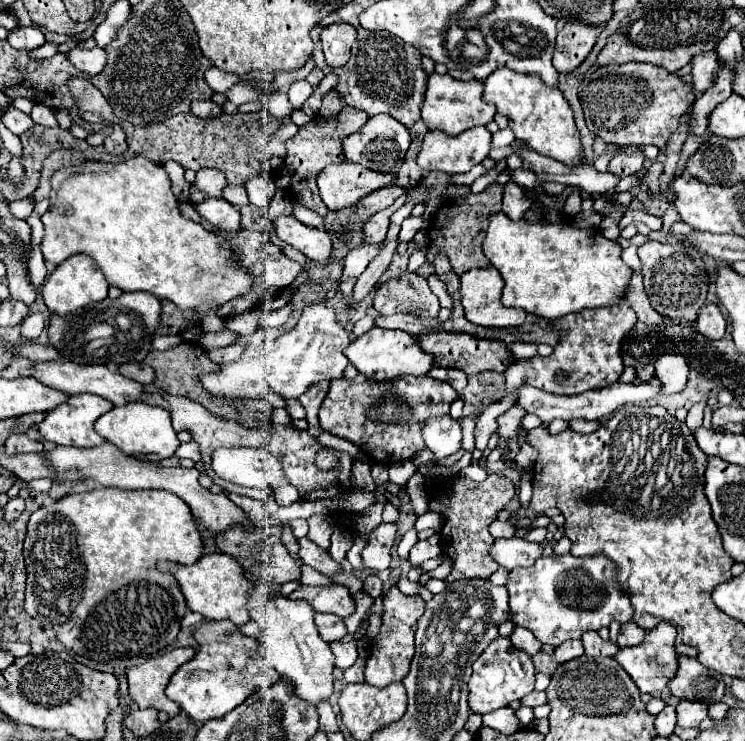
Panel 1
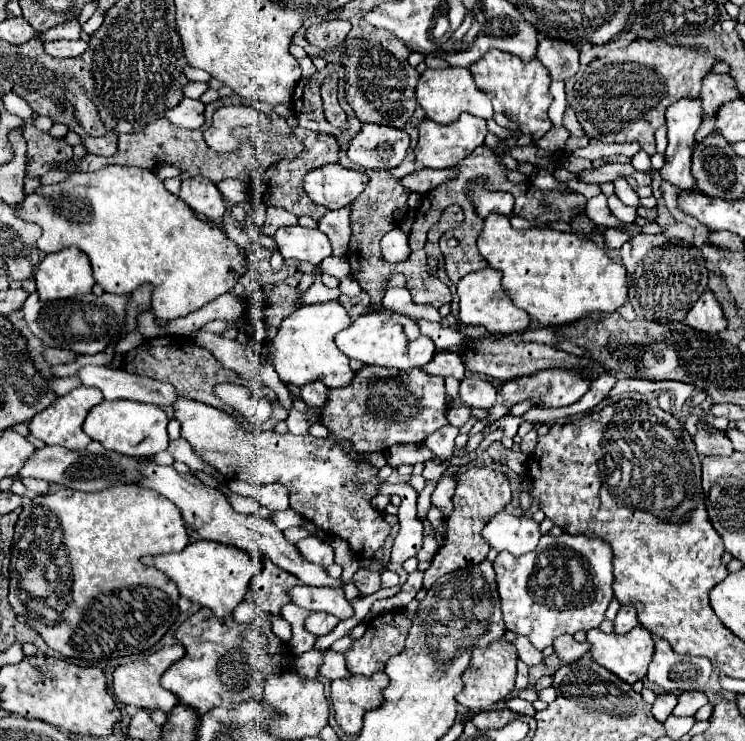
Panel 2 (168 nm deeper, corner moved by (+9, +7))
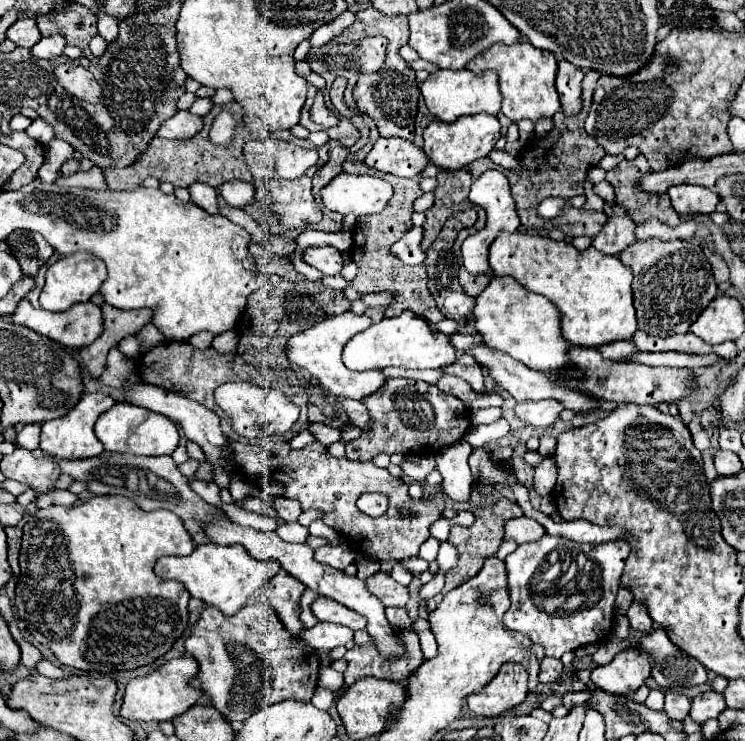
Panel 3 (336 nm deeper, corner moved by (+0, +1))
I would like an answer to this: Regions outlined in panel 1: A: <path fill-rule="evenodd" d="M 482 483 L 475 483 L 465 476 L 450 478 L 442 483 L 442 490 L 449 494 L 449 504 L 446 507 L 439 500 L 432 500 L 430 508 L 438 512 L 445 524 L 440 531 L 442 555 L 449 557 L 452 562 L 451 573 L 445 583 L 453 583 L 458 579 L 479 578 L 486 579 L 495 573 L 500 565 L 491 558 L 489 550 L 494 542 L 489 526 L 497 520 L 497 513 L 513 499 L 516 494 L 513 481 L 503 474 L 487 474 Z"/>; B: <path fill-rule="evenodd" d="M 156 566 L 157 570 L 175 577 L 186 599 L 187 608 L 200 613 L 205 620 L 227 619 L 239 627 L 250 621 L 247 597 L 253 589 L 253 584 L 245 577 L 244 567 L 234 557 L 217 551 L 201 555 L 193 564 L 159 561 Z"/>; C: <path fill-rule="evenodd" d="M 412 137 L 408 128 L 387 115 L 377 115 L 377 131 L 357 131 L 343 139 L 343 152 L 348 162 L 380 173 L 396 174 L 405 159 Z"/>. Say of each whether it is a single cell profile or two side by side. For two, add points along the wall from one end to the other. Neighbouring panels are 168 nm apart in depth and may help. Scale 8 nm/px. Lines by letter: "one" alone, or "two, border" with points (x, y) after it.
A: one
B: one
C: one

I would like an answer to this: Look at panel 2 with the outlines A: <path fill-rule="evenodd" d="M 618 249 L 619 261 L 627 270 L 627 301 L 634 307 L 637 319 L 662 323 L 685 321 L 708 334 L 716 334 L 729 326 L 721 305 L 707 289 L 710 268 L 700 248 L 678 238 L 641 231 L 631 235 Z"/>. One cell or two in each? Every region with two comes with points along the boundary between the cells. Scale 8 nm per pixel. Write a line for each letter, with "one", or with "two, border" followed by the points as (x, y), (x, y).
A: two, border (707, 289), (687, 311), (685, 320)

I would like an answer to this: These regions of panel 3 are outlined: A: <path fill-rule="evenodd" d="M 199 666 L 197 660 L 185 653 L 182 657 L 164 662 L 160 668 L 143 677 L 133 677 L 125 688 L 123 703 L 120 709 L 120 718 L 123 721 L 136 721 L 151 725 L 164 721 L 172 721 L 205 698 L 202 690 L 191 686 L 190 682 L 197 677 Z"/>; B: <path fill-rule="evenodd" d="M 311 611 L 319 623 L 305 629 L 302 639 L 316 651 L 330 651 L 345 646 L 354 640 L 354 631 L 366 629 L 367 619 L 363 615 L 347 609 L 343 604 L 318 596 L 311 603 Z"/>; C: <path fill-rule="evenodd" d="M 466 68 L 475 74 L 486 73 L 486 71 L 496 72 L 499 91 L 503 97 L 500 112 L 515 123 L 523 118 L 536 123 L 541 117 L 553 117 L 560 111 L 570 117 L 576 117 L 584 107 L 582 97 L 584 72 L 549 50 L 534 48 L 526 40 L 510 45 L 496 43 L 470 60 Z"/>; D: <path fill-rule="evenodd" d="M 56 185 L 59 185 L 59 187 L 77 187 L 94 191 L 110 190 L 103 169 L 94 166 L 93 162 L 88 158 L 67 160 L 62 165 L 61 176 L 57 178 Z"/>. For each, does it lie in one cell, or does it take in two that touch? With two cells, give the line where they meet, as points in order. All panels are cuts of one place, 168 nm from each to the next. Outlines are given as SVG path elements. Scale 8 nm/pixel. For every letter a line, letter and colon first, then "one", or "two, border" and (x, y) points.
A: one
B: two, border (319, 621), (346, 625), (353, 631)
C: two, border (559, 58), (557, 60), (555, 88), (562, 110)
D: two, border (93, 164), (87, 170), (61, 176)

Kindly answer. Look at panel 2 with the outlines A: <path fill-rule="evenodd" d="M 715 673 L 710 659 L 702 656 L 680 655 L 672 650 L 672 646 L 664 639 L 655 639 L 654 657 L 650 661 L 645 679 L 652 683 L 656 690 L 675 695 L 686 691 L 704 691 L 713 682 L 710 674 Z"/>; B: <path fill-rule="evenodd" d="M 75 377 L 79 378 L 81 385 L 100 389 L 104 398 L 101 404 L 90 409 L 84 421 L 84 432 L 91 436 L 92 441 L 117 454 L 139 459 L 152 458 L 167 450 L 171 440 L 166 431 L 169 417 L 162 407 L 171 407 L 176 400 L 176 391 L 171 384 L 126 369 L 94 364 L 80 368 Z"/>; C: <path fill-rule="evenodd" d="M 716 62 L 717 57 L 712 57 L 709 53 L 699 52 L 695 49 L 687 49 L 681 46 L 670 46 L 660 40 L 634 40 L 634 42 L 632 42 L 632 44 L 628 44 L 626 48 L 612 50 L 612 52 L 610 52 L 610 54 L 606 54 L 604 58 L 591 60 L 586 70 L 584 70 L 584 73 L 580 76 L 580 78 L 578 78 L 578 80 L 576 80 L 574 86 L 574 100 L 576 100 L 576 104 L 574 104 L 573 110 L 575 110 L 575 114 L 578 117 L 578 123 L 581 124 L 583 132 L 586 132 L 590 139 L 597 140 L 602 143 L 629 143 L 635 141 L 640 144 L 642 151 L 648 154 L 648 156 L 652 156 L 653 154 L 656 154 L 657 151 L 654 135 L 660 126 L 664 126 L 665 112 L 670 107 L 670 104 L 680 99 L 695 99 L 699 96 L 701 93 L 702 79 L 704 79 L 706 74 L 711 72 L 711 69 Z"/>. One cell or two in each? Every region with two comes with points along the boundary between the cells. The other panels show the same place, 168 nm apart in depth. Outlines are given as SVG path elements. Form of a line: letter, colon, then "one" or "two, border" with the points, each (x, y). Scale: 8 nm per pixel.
A: one
B: two, border (104, 400), (129, 399), (152, 403), (161, 407)
C: one

